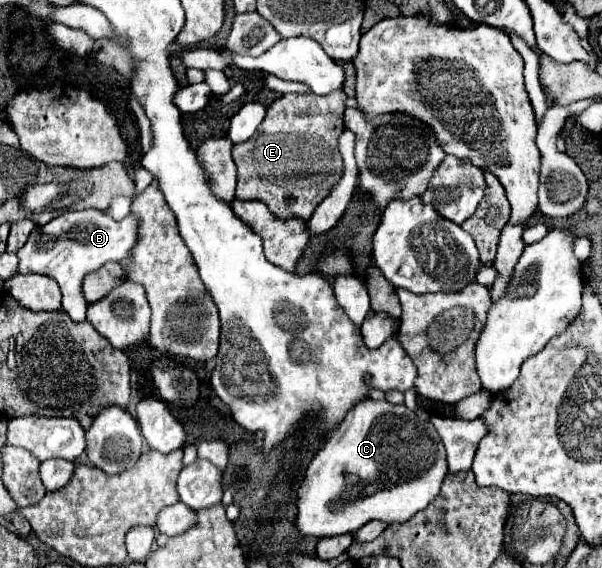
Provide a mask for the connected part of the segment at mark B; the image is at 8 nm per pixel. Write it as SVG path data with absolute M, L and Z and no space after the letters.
M86 209L86 211L68 211L56 219L52 219L50 223L36 227L32 231L32 235L28 237L26 245L22 245L18 249L18 271L36 271L48 277L54 277L62 289L62 309L72 317L72 321L84 321L86 319L86 299L82 295L82 279L90 273L100 269L104 263L108 261L120 261L126 255L130 255L134 243L136 243L136 233L138 233L138 219L134 215L128 215L122 221L114 221L108 213L104 211L96 211L96 209Z

